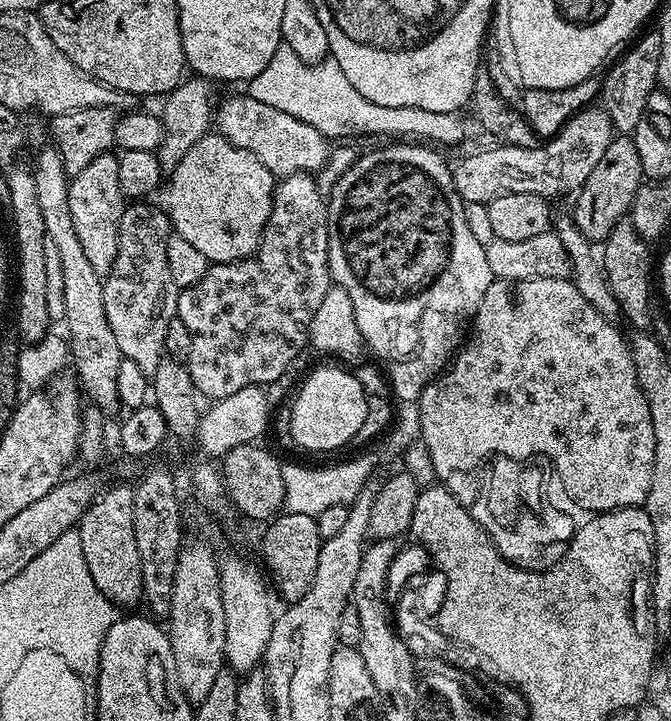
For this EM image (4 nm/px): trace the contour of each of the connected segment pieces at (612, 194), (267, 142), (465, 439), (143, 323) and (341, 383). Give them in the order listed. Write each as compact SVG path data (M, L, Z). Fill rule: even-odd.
M620 134L606 146L606 154L598 161L598 166L590 170L590 178L575 193L576 209L570 216L576 221L578 230L591 242L603 242L620 220L632 211L632 203L646 177L642 170L642 158L638 158L638 146L634 146L631 135Z
M241 94L229 100L221 99L214 124L219 135L225 136L231 144L242 150L250 150L250 154L254 154L254 158L258 158L258 162L262 162L262 166L266 166L266 170L270 170L277 178L295 172L316 174L324 167L329 137L290 114L282 114L282 110L274 110L274 106L258 102L258 98L253 96Z
M534 278L533 280L497 280L493 279L492 285L486 290L482 302L478 306L476 316L472 319L470 331L467 333L466 339L463 341L462 347L455 353L454 359L447 365L445 371L441 372L435 380L431 380L422 390L420 399L420 418L422 426L420 427L420 439L424 441L426 450L430 450L430 458L434 461L434 470L437 477L452 476L455 472L468 472L471 468L479 469L485 463L484 452L512 452L512 456L528 456L528 452L548 452L549 456L555 457L556 464L560 464L560 472L564 473L564 477L570 480L573 494L583 501L584 505L589 508L601 508L604 512L610 512L618 508L639 508L647 505L648 495L650 494L650 482L652 481L652 471L654 470L654 422L650 418L650 406L646 402L646 394L640 389L640 383L636 377L636 367L632 361L632 350L626 336L618 330L619 327L615 323L607 321L602 315L582 298L582 294L575 288L571 279L565 278Z
M148 202L129 203L119 220L118 253L110 271L103 277L102 299L105 303L106 320L117 340L121 357L136 362L143 373L151 376L164 359L166 331L170 322L177 319L180 291L171 277L170 266L167 265L166 244L172 235L171 220L165 209L144 203Z
M332 367L336 368L309 371L295 393L296 401L295 396L291 401L292 417L288 420L288 428L292 431L293 442L308 452L332 452L343 444L351 445L354 434L358 434L362 422L366 422L369 393L364 392L363 382L347 367Z

